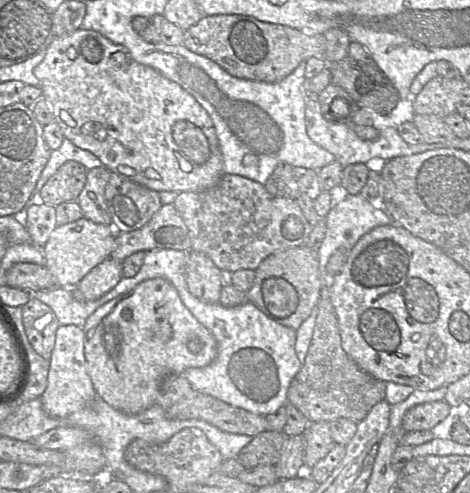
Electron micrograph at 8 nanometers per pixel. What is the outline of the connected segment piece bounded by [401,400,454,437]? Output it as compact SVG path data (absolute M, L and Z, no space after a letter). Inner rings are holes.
M445 401L418 404L410 408L402 419L402 429L409 431L431 430L438 437L439 428L452 413L453 408Z

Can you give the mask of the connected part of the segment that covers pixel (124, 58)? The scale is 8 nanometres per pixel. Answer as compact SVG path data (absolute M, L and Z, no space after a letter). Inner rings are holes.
M79 28L70 34L54 38L46 49L43 60L34 68L33 73L40 81L41 98L45 99L51 107L55 122L60 126L65 138L77 147L88 150L98 157L102 161L103 166L110 172L157 192L176 191L180 193L199 192L210 189L218 184L224 176L223 156L216 129L207 111L180 85L166 78L152 67L136 62L127 47L113 43L97 31Z

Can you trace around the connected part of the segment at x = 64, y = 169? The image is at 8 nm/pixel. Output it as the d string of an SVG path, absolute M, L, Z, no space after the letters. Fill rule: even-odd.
M77 161L61 165L41 188L39 195L44 203L58 206L64 202L77 201L84 188L88 169Z

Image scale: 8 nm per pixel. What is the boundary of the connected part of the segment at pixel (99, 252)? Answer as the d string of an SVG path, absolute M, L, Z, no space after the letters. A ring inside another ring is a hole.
M82 217L74 222L57 225L42 248L45 266L54 275L57 287L74 287L90 270L111 254L117 232L112 225L95 223Z

